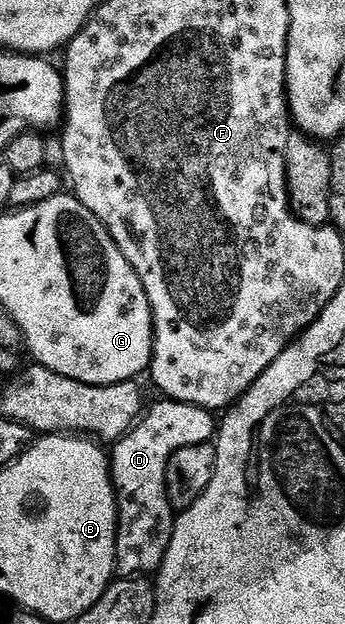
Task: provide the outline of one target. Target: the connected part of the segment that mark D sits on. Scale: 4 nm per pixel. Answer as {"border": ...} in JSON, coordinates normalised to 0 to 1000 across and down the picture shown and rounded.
{"border":[[[461,641],[368,696],[330,710],[316,734],[322,766],[345,806],[345,843],[333,861],[333,913],[354,926],[452,918],[478,897],[499,862],[507,816],[484,792],[484,739],[539,715],[612,708],[629,696],[629,670],[580,651]]]}

